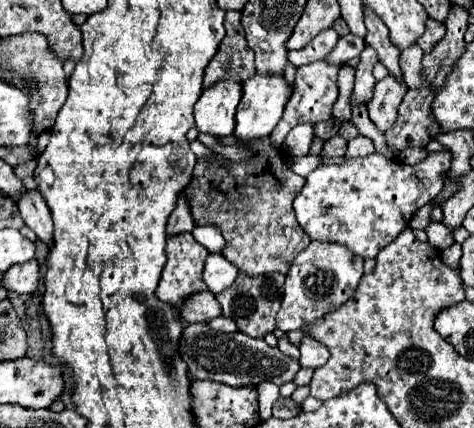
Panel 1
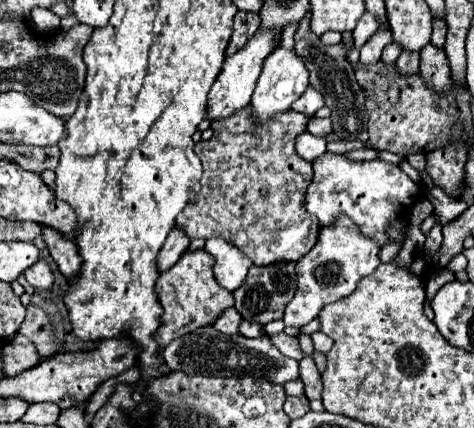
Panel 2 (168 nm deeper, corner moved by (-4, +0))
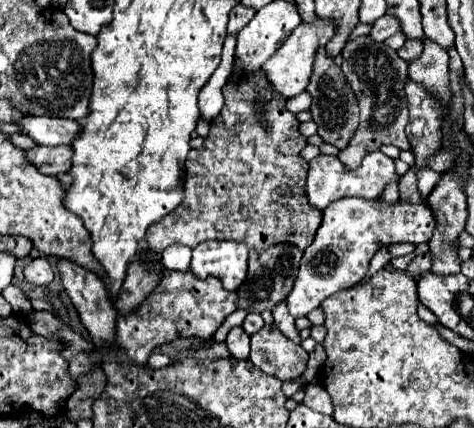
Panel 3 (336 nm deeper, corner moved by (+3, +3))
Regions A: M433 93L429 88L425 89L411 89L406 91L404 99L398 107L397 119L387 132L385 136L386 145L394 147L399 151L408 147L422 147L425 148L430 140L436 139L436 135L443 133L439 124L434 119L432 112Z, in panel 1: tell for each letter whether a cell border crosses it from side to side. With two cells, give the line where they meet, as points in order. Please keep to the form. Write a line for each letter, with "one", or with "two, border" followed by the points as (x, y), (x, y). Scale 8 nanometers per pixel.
A: one

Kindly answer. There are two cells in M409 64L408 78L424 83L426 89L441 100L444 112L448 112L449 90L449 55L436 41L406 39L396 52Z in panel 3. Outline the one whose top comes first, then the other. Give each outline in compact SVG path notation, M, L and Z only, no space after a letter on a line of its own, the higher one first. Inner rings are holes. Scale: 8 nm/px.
M424 38L421 57L409 64L408 78L424 83L426 89L441 100L444 112L448 112L449 90L449 55L436 41Z
M406 39L404 45L402 45L396 52L398 57L401 57L407 63L416 61L421 57L424 49L424 40L410 40Z

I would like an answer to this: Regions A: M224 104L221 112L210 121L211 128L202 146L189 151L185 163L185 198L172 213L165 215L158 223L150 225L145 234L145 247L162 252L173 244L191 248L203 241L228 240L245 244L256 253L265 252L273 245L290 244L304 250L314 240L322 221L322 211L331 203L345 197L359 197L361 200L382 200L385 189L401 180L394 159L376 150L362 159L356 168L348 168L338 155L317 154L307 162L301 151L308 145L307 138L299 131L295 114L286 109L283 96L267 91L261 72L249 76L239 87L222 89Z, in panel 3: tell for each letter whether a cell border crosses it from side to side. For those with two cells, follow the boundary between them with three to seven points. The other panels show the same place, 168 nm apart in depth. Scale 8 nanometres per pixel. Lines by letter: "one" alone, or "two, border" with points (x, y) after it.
A: two, border (308, 162), (304, 183), (305, 199), (311, 206), (321, 211)

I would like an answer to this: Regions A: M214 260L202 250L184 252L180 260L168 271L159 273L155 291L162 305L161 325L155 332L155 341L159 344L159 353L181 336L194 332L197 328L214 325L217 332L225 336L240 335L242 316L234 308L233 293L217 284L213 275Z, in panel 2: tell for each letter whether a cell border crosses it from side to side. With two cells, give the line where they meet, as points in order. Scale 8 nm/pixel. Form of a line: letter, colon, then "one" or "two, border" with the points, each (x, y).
A: two, border (233, 307), (228, 307), (215, 320), (214, 324)

